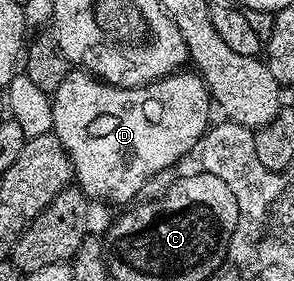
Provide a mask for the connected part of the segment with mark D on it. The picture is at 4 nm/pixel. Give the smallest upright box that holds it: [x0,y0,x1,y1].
[52,71,212,207]

